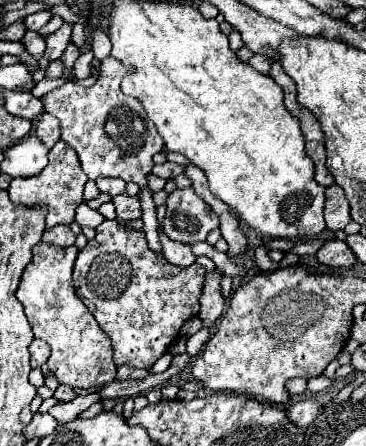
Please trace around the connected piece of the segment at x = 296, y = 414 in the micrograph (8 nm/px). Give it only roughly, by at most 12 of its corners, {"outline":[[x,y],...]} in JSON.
{"outline":[[313,399],[293,403],[287,417],[307,427],[321,413]]}

